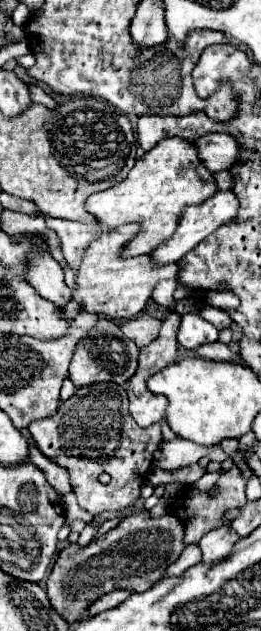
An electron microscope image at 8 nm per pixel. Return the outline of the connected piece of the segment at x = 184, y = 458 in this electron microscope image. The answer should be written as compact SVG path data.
M176 437L170 443L166 443L166 441L160 443L158 451L154 453L154 465L164 469L164 471L172 471L172 469L178 469L184 465L192 465L198 459L208 457L208 455L214 455L212 461L224 461L226 459L220 445L218 447L200 447L200 445L194 445L190 441Z

